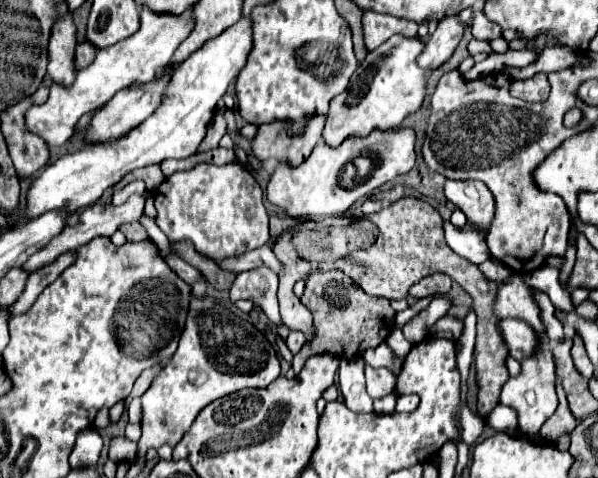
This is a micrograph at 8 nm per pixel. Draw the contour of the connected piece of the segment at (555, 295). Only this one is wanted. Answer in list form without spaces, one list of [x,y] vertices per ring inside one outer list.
[[[544,265],[535,271],[525,273],[523,278],[529,287],[540,290],[548,295],[551,303],[563,311],[573,311],[571,294],[564,290],[558,280],[559,270],[554,267]]]

